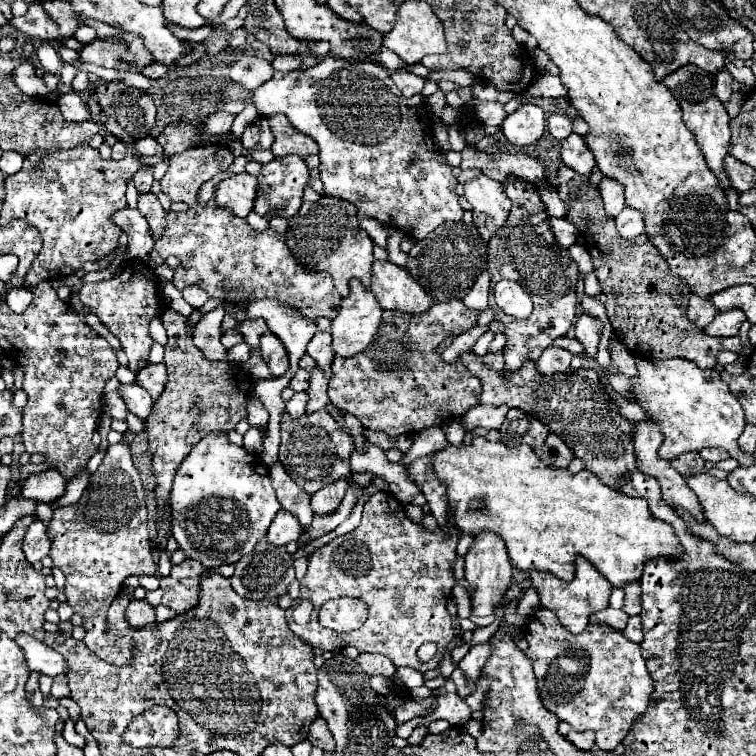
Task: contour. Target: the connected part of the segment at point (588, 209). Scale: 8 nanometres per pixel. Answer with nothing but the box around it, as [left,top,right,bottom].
[566,184,742,368]

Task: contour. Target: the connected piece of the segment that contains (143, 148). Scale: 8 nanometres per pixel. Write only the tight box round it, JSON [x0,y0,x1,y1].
[136,136,162,156]

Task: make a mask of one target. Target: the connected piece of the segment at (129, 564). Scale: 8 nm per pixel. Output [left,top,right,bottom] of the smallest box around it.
[48,440,156,664]

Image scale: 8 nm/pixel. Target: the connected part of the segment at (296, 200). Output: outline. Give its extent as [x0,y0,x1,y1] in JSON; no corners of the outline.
[254,156,310,218]

